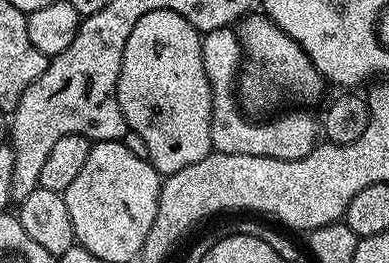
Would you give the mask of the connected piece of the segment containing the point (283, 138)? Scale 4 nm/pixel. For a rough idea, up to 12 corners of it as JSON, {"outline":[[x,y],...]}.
{"outline":[[234,26],[203,35],[218,154],[297,161],[321,123],[287,111],[254,123],[237,94],[243,46]]}

